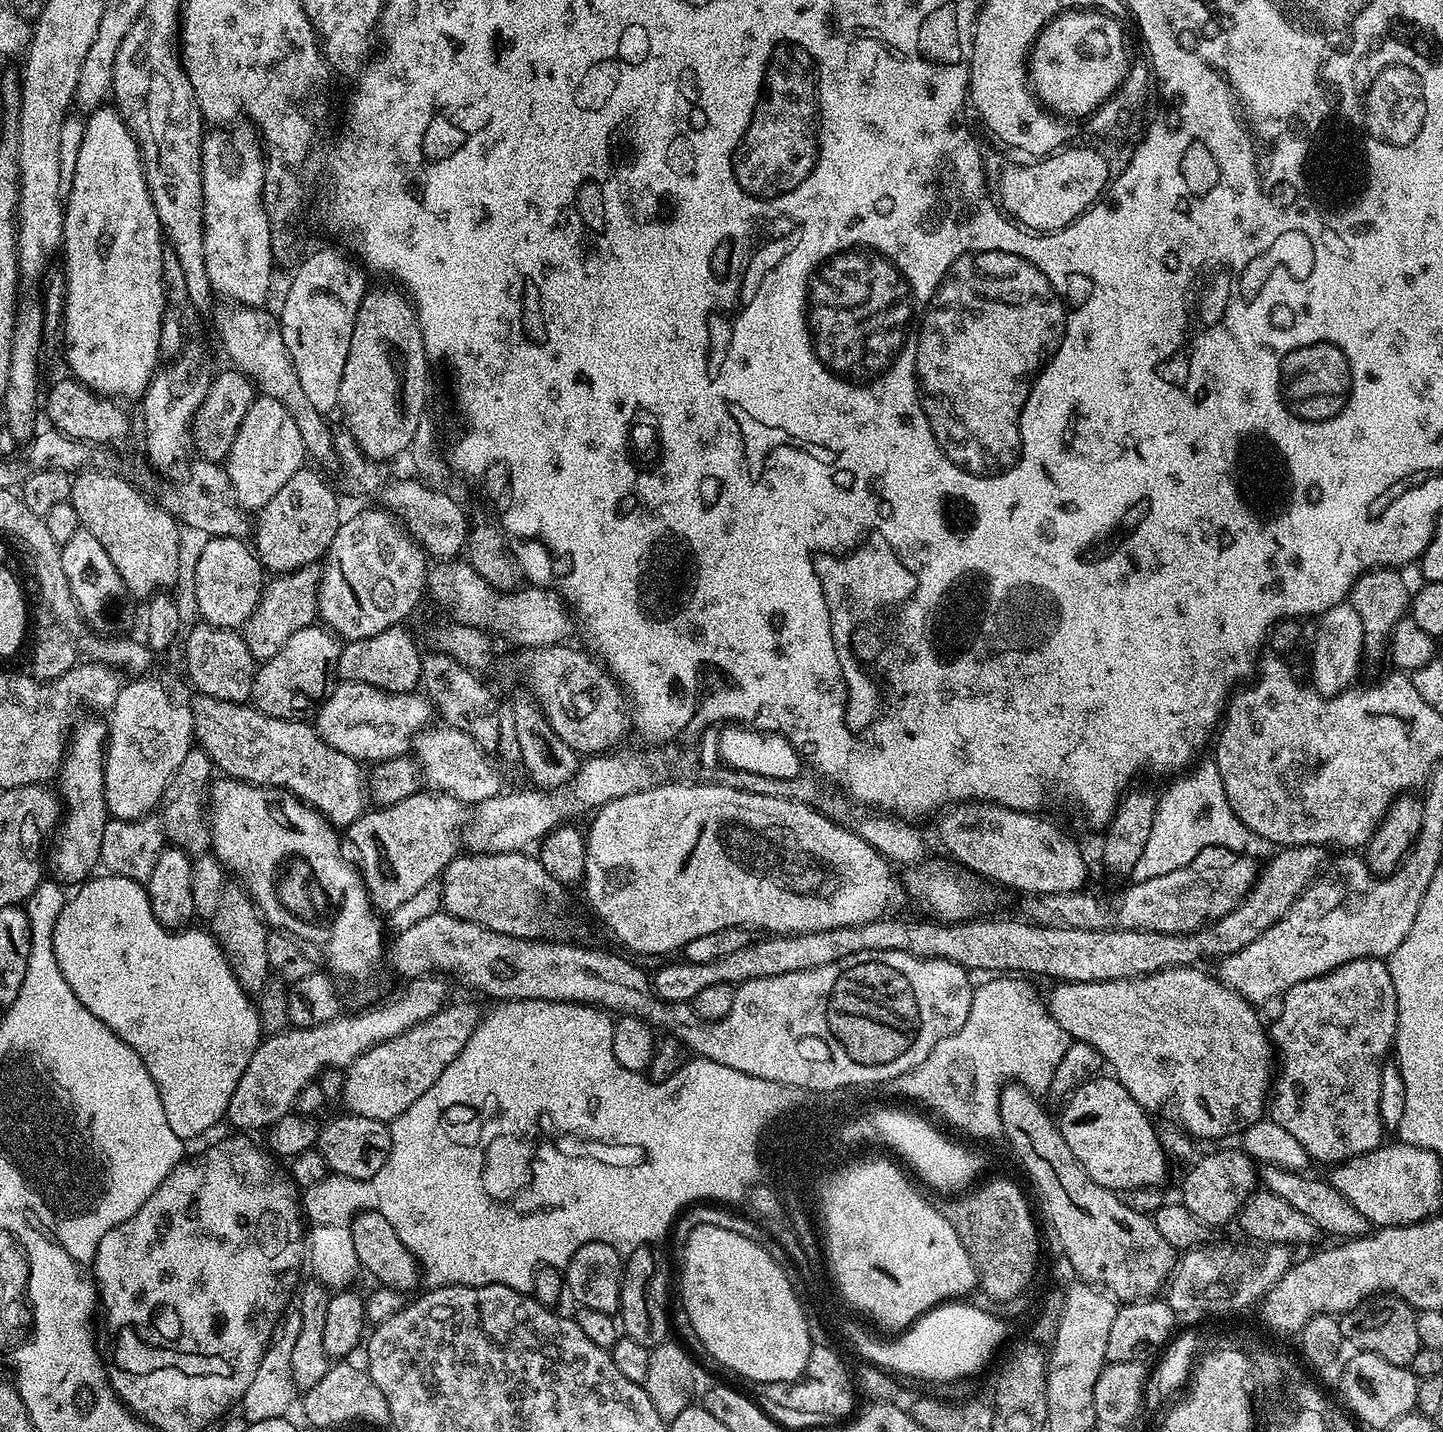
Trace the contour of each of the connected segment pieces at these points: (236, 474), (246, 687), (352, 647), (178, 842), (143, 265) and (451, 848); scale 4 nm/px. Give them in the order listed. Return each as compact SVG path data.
M257 395L226 457L230 492L236 503L245 510L264 508L305 464L302 436L290 410L282 406L282 402L274 402L274 398Z
M203 622L193 623L189 628L192 629L189 630L188 638L184 642L184 664L188 667L188 676L192 679L193 686L197 688L195 691L201 696L229 700L235 704L245 703L251 697L258 664L252 659L250 650L246 650L243 635L230 628L215 628Z
M404 626L387 628L373 637L349 640L341 647L336 671L341 681L369 684L383 692L415 693L421 687L420 675L424 656L416 640Z
M199 746L189 748L182 766L170 778L164 796L158 805L160 823L164 826L165 841L171 847L180 848L190 857L205 855L212 846L212 829L206 819L206 805L210 800L210 785L213 783L214 765Z
M101 106L95 112L87 113L84 120L84 141L82 150L78 150L78 166L74 166L74 178L71 188L66 192L66 207L64 209L64 243L62 257L64 256L64 315L62 317L62 337L64 336L64 360L73 377L81 384L99 392L105 398L121 398L120 396L143 397L144 391L152 381L157 371L160 355L160 327L166 311L166 297L164 283L162 282L162 254L166 244L162 239L162 229L158 222L158 214L154 214L154 206L150 202L148 187L144 181L144 167L140 161L140 147L132 131L124 124L124 120L112 106Z
M421 790L410 798L402 798L402 802L366 810L354 823L347 825L346 840L347 843L348 840L352 843L352 848L360 859L358 871L364 878L364 887L368 889L368 899L381 913L391 914L418 890L431 885L450 861L455 859L462 848L462 827L466 822L464 812L466 806L458 798L449 796L446 792Z

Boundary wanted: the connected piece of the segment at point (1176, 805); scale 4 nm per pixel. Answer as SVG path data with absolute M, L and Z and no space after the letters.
M1215 762L1199 764L1197 763L1187 774L1173 779L1176 781L1164 793L1159 793L1154 830L1150 830L1150 838L1146 846L1142 846L1138 862L1130 865L1133 881L1146 882L1150 878L1170 874L1170 870L1186 866L1205 847L1247 849L1244 847L1247 846L1248 840L1250 841L1249 830L1238 819L1226 798L1218 766Z

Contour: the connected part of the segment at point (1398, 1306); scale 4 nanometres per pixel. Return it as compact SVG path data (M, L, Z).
M1377 1294L1363 1300L1354 1310L1343 1313L1340 1329L1344 1331L1345 1341L1353 1344L1356 1352L1378 1354L1378 1358L1386 1358L1386 1362L1394 1362L1394 1366L1403 1368L1411 1366L1414 1354L1421 1348L1418 1342L1417 1309L1411 1308L1402 1298Z

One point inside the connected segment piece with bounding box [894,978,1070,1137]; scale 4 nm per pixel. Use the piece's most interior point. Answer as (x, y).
(1009, 1036)

